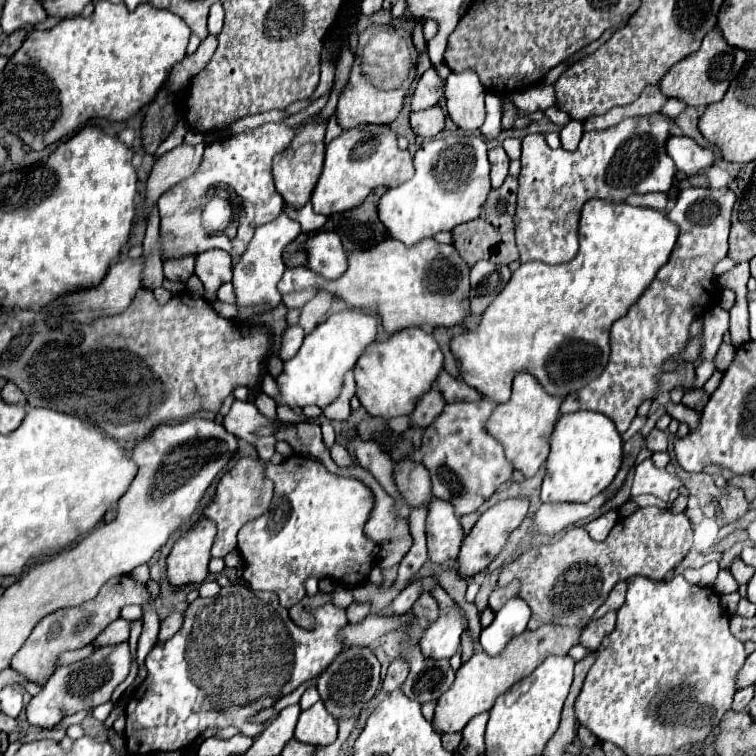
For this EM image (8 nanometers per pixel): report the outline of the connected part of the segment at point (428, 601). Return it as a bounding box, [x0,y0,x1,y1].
[412,592,438,622]

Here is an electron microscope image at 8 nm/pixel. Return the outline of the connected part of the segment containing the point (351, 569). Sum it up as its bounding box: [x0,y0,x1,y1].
[238,454,378,608]

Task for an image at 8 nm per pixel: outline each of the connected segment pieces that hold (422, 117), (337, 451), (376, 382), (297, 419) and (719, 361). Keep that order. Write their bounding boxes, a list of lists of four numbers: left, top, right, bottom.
[[410,106,446,138],[330,444,352,468],[356,328,444,418],[277,405,306,423],[714,343,736,371]]

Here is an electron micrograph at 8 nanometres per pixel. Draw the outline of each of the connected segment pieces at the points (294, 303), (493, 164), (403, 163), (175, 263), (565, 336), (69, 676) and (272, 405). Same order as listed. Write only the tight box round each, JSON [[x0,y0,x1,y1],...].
[[282,288,318,308],[488,146,508,188],[310,124,412,216],[164,256,194,282],[450,198,678,404],[26,642,130,726],[254,394,276,418]]

